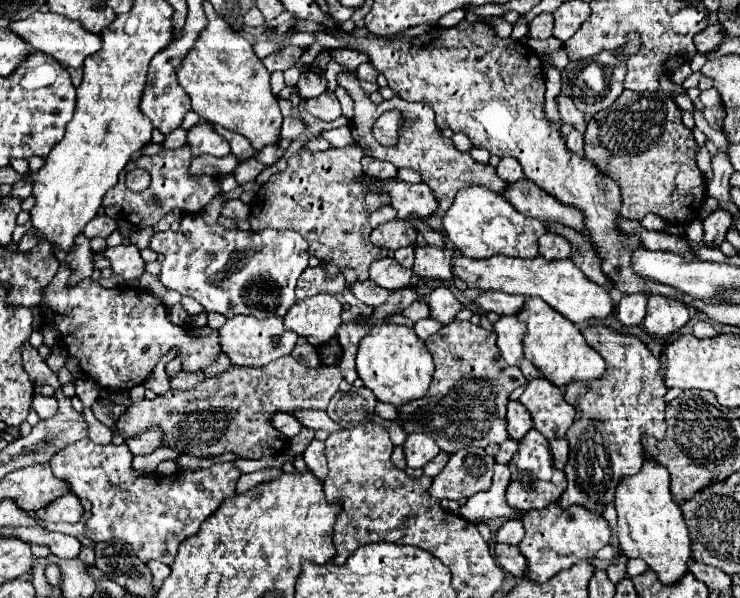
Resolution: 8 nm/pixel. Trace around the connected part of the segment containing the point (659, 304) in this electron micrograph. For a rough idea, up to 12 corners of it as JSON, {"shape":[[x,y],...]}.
{"shape":[[650,296],[642,326],[666,340],[678,332],[690,312],[664,296]]}

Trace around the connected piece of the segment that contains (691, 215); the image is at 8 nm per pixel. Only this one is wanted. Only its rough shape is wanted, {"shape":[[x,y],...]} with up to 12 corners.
{"shape":[[662,92],[594,114],[586,158],[622,216],[690,224],[706,200],[696,140]]}

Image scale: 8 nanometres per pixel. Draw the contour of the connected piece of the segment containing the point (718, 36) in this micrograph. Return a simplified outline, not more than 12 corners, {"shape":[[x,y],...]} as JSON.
{"shape":[[720,24],[694,38],[698,54],[708,54],[724,40]]}

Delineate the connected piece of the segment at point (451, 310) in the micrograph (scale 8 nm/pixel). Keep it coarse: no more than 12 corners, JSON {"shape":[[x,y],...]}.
{"shape":[[444,286],[428,296],[430,316],[450,324],[464,308]]}

